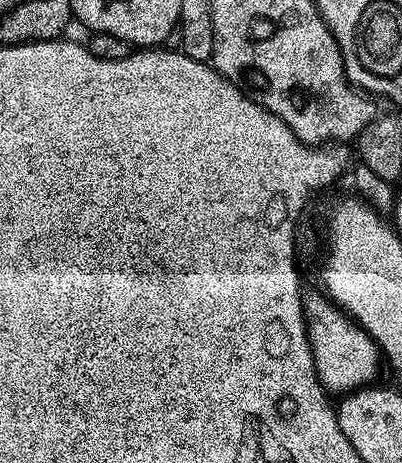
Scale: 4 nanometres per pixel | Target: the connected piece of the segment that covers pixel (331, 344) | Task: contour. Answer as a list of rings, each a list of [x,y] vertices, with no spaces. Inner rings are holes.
[[[322,293],[302,299],[303,320],[306,323],[307,343],[310,346],[315,375],[328,395],[346,396],[356,390],[370,387],[379,374],[381,351],[367,331],[340,310]]]

